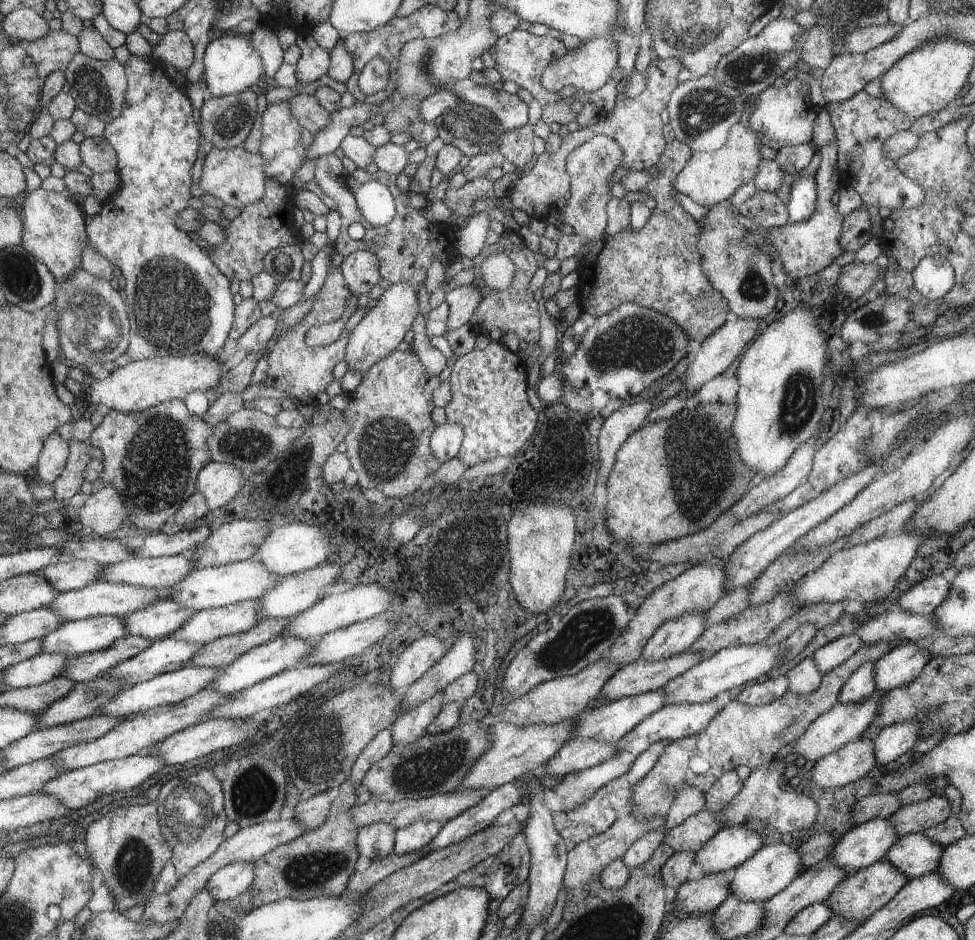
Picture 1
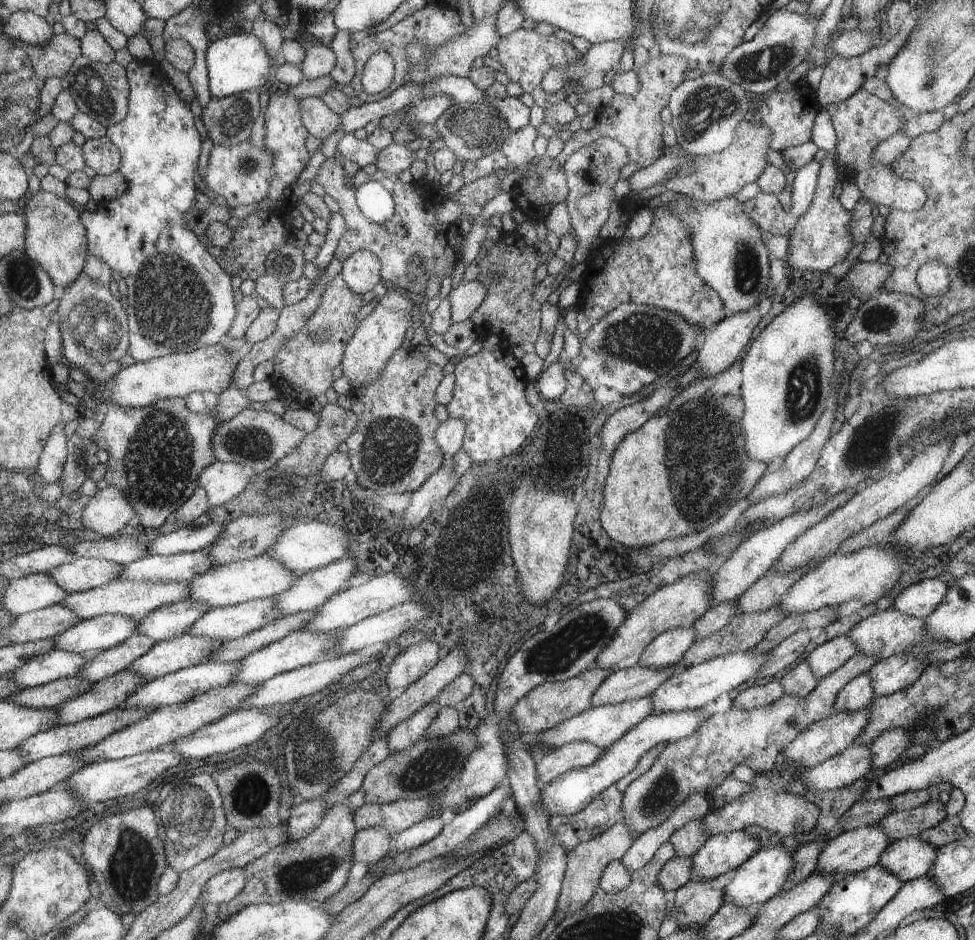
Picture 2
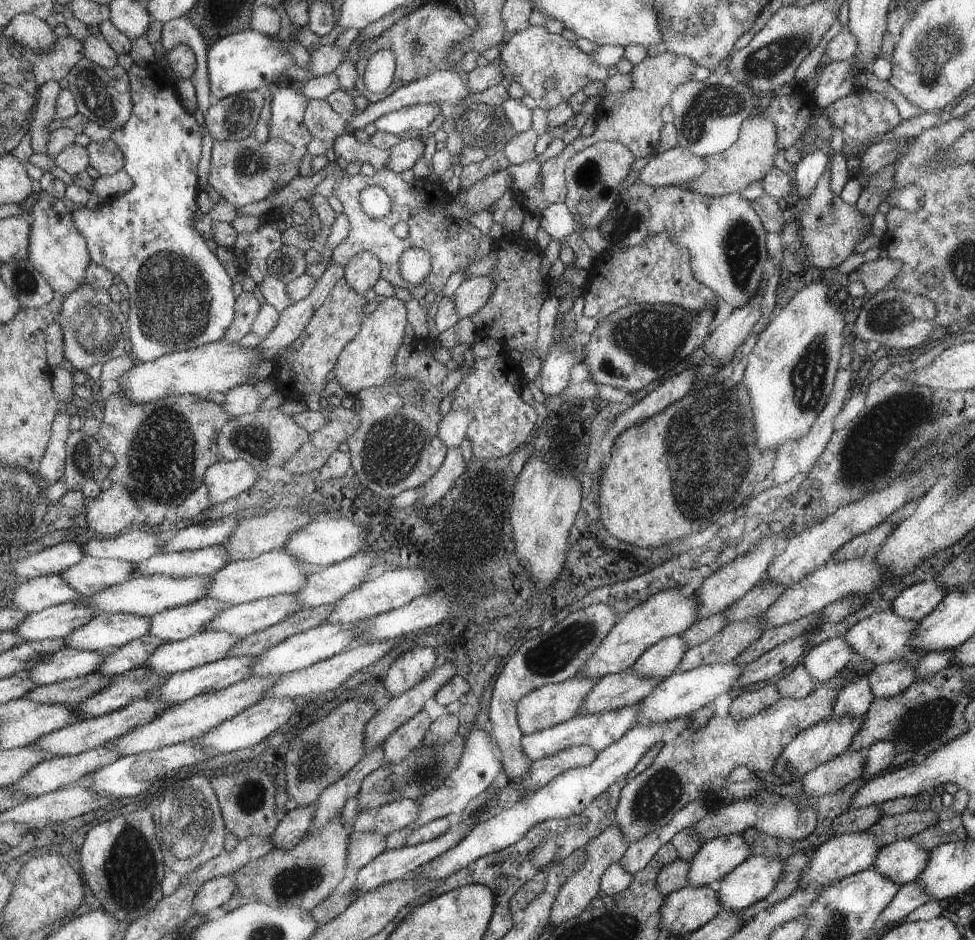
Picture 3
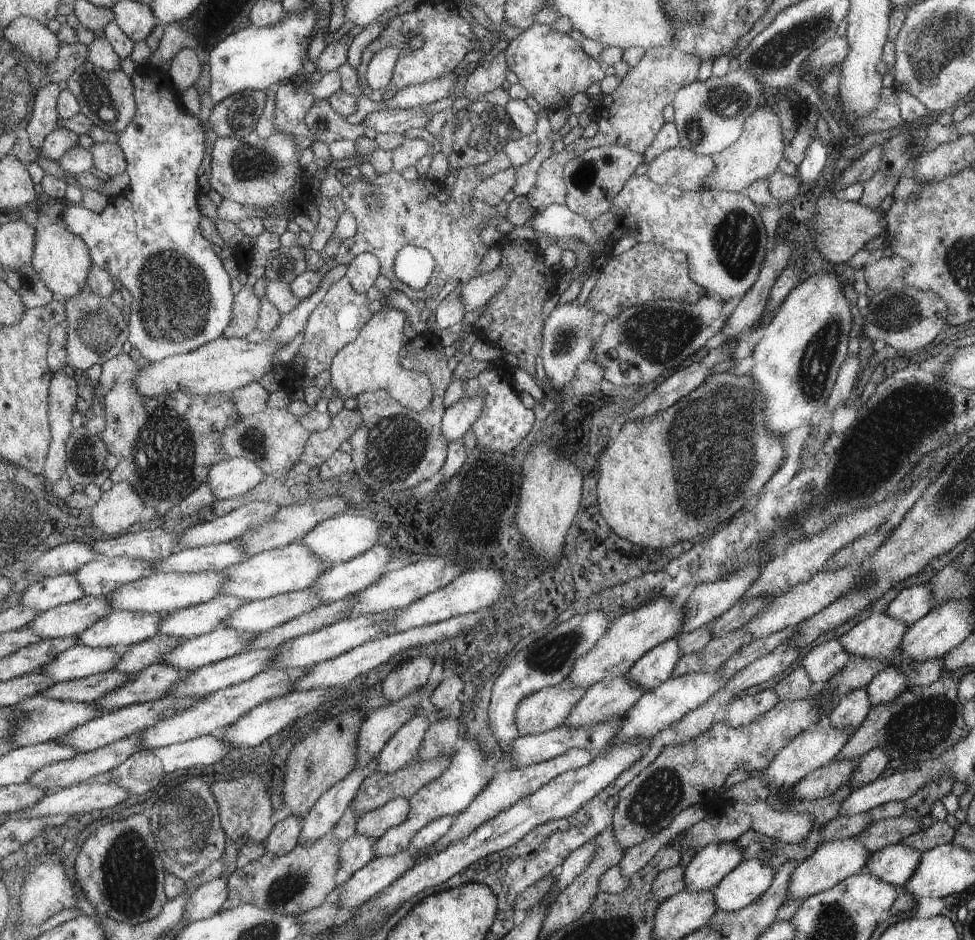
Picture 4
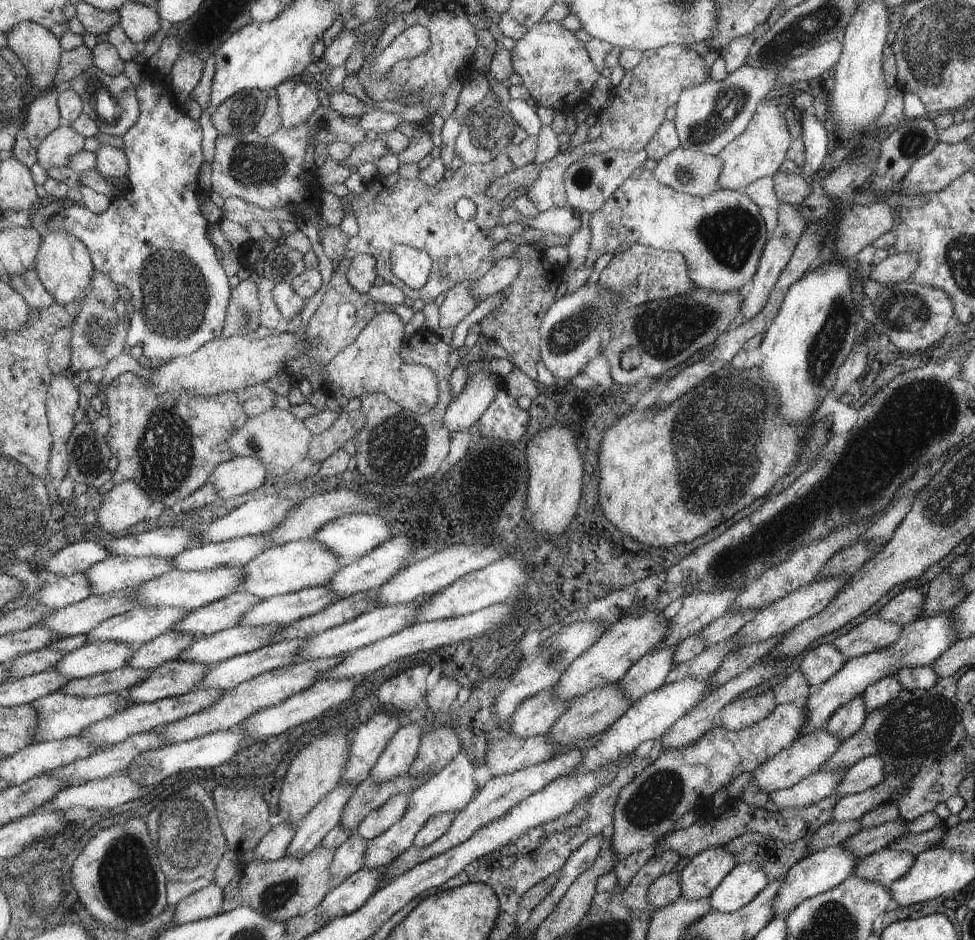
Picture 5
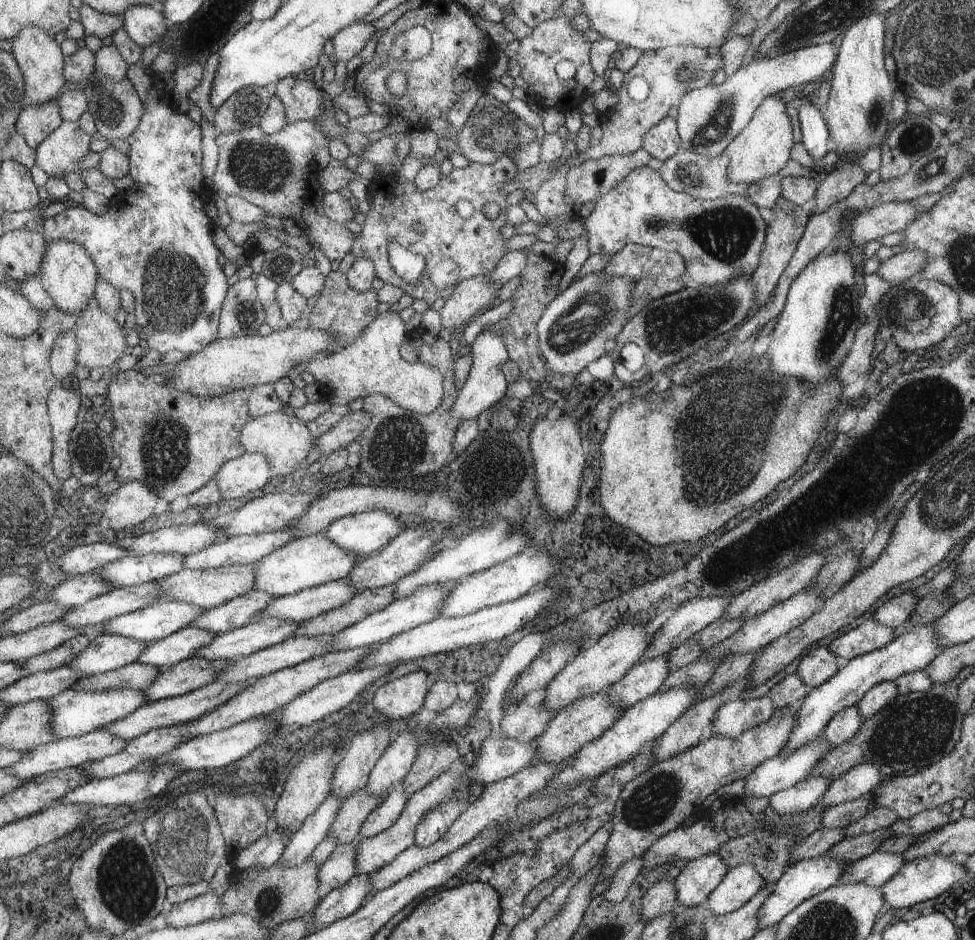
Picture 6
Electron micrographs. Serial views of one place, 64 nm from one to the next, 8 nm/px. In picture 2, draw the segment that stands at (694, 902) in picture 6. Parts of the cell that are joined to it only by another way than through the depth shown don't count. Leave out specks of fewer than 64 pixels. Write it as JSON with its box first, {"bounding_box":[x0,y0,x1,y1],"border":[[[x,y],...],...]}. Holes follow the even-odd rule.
{"bounding_box":[691,830,761,879],"border":[[[744,830],[708,836],[707,842],[691,858],[696,878],[712,879],[738,869],[753,855],[761,843]]]}

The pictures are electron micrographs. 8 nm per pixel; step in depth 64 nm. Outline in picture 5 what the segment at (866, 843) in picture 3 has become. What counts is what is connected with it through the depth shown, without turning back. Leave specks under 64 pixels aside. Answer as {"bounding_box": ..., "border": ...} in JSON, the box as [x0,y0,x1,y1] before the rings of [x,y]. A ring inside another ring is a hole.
{"bounding_box":[774,845,858,918],"border":[[[842,845],[830,846],[824,848],[820,852],[809,854],[803,857],[802,860],[793,864],[786,872],[778,896],[774,896],[774,918],[784,918],[793,910],[794,907],[800,906],[806,899],[816,896],[817,894],[829,891],[831,888],[838,886],[843,880],[846,880],[849,875],[852,875],[854,868],[858,866],[858,858],[848,850],[842,848]]]}

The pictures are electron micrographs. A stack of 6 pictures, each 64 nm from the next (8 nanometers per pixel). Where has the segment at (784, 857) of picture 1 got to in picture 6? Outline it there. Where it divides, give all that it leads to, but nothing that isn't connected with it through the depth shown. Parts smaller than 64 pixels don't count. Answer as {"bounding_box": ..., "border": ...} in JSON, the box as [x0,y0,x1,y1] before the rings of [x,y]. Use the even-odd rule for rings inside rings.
{"bounding_box":[704,864,764,916],"border":[[[741,864],[729,870],[720,886],[705,900],[704,906],[716,916],[737,911],[761,890],[764,881],[753,864]]]}

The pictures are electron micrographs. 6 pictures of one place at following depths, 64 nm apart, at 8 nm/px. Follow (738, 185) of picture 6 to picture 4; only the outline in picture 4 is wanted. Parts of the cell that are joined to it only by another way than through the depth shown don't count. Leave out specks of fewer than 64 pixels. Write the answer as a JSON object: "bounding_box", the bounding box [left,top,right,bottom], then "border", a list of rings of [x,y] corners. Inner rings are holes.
{"bounding_box":[645,147,713,191],"border":[[[675,147],[654,158],[645,176],[658,185],[673,185],[682,191],[704,191],[704,180],[713,171],[709,155]]]}

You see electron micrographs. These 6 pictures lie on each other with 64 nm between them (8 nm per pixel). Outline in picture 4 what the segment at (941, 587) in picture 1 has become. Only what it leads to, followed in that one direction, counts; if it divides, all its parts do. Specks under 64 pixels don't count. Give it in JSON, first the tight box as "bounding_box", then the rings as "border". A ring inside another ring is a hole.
{"bounding_box":[884,584,934,626],"border":[[[925,584],[904,588],[884,612],[888,617],[896,618],[910,626],[929,615],[934,606],[933,591],[930,584]]]}

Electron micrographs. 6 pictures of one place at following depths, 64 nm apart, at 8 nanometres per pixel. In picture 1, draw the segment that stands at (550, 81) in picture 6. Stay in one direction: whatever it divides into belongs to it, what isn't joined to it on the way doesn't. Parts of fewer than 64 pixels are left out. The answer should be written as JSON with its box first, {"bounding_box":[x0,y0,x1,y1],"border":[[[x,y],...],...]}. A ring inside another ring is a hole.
{"bounding_box":[494,29,570,106],"border":[[[514,29],[512,32],[498,37],[497,43],[494,44],[494,56],[496,61],[495,68],[502,75],[502,80],[512,80],[520,88],[528,90],[533,98],[540,103],[540,106],[554,104],[562,99],[559,93],[548,92],[542,88],[540,79],[544,69],[548,68],[551,62],[566,56],[570,50],[562,44],[560,39],[548,35],[534,35],[528,31]]]}

